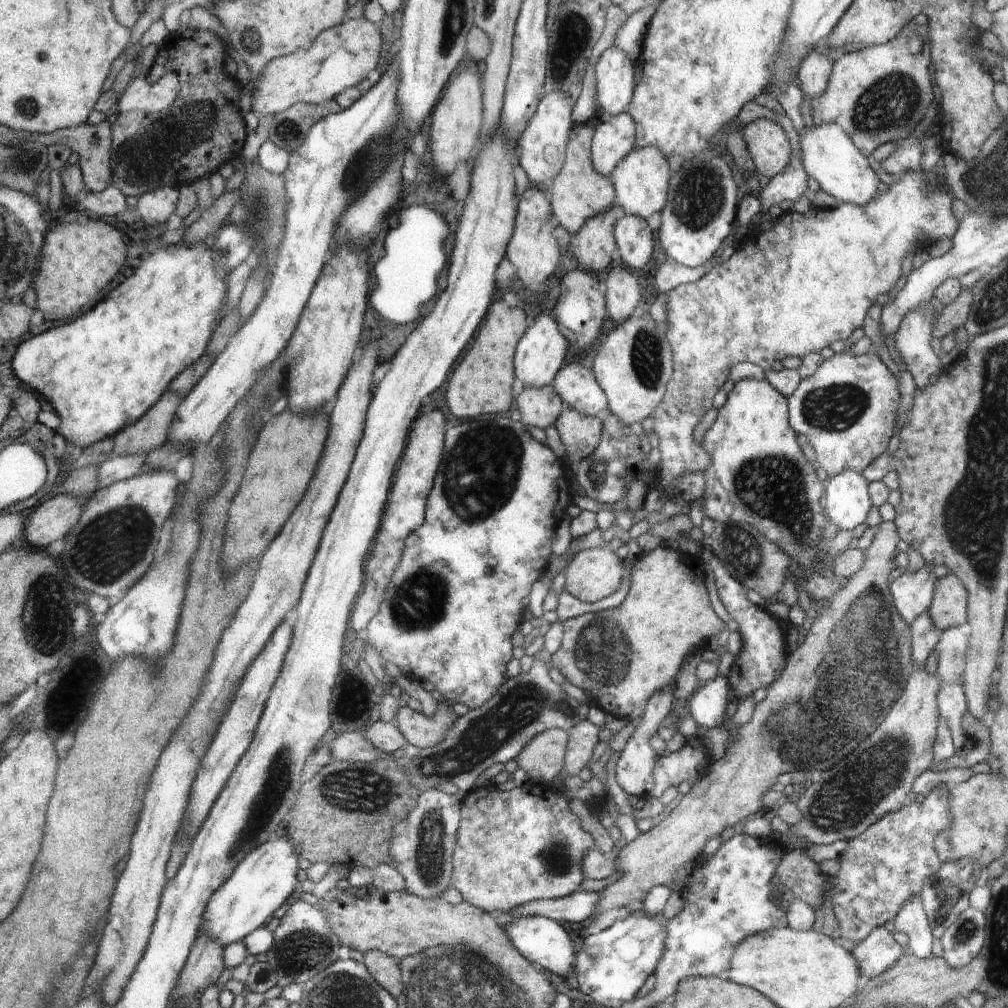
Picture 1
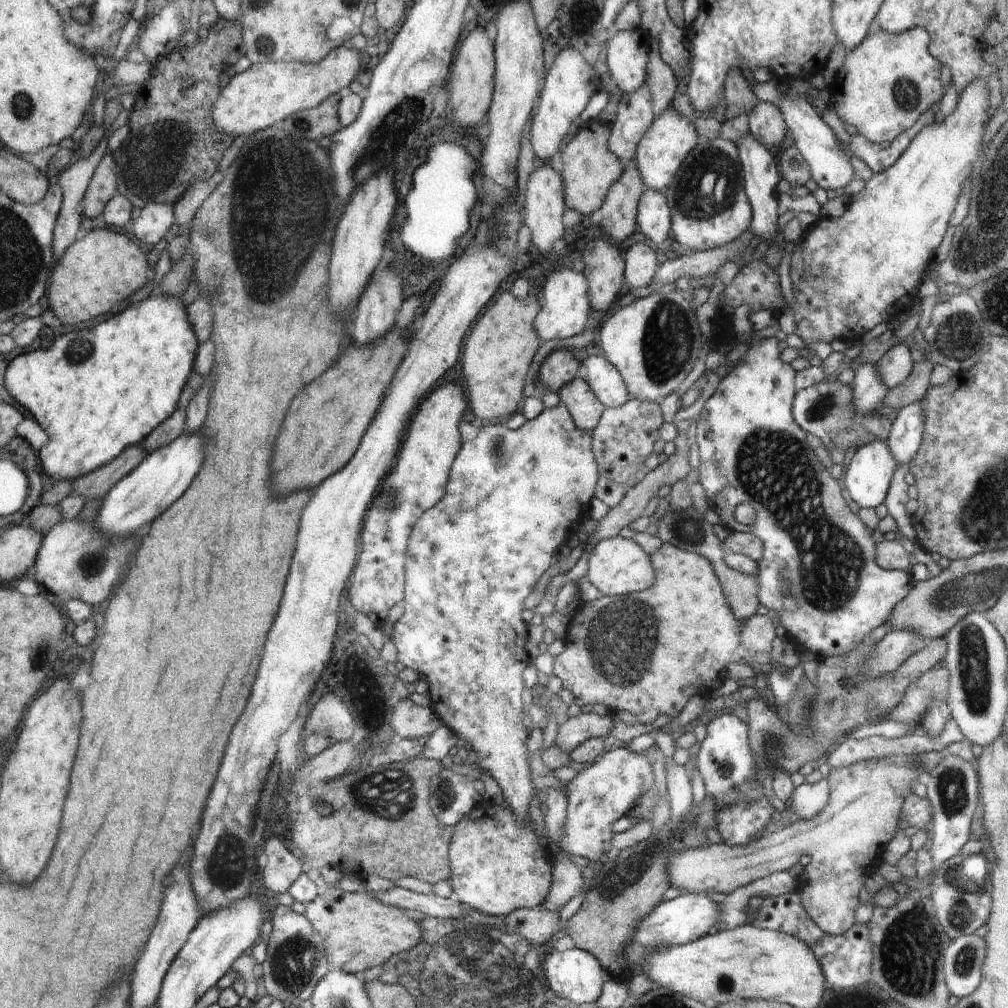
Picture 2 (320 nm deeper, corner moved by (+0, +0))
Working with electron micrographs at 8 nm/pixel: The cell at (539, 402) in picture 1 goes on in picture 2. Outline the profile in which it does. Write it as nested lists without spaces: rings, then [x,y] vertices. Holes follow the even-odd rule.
[[[556,349],[548,354],[540,367],[537,384],[558,391],[581,372],[580,363],[567,349]]]

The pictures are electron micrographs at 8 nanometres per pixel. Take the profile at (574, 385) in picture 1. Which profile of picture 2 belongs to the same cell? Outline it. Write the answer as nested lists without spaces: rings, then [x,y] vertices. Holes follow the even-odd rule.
[[[593,355],[580,363],[580,375],[605,407],[618,408],[628,402],[627,383],[617,366],[604,355]]]

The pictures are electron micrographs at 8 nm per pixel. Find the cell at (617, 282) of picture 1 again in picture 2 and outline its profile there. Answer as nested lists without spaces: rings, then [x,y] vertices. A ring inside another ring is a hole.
[[[644,243],[633,244],[627,254],[627,283],[633,288],[650,286],[660,261],[651,247]]]

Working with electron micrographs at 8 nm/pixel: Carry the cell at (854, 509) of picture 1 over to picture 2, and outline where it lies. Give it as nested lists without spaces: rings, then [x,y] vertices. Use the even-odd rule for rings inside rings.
[[[872,439],[858,448],[842,478],[860,508],[875,508],[886,498],[896,469],[889,444]]]

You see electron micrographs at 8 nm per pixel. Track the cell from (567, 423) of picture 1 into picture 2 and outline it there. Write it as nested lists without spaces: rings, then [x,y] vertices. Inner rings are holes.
[[[579,374],[567,382],[557,393],[562,403],[567,406],[575,425],[580,430],[592,432],[602,416],[605,406],[596,398],[595,391]]]

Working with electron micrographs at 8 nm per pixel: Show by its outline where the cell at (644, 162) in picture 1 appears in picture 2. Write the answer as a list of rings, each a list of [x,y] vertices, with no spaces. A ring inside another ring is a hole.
[[[666,107],[663,113],[655,118],[654,124],[650,126],[650,130],[635,150],[634,165],[639,170],[644,184],[655,191],[664,190],[670,184],[670,180],[674,178],[674,174],[682,168],[683,161],[686,160],[688,153],[698,144],[696,142],[698,135],[690,119],[683,116],[674,107]]]

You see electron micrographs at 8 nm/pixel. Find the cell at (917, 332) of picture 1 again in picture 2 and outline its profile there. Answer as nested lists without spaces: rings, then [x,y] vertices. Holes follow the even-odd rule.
[[[896,344],[890,347],[875,363],[877,375],[891,389],[902,384],[912,372],[913,362],[911,352],[906,344]]]

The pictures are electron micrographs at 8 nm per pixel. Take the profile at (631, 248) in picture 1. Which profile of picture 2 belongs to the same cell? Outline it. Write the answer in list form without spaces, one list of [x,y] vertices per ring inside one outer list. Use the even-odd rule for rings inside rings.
[[[648,189],[639,206],[639,227],[654,244],[666,240],[670,232],[670,209],[666,196],[660,191]]]

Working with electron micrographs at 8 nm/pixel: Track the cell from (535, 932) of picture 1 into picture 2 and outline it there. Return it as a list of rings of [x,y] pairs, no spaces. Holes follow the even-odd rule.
[[[576,947],[564,951],[554,948],[545,958],[543,967],[550,988],[554,990],[555,994],[560,996],[560,998],[569,1000],[572,1005],[578,1007],[580,1004],[597,1002],[600,996],[602,996],[607,975],[599,959],[588,951],[577,949]]]

